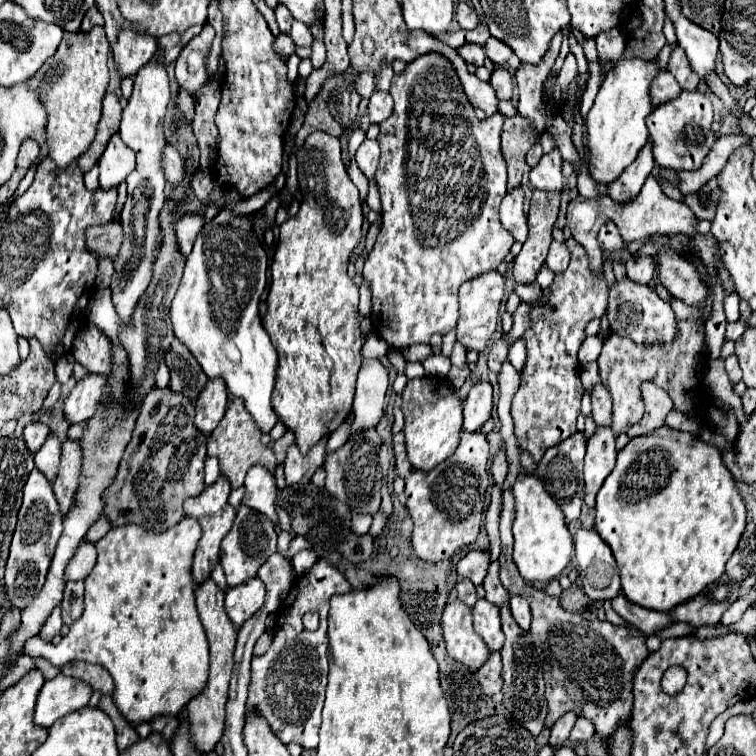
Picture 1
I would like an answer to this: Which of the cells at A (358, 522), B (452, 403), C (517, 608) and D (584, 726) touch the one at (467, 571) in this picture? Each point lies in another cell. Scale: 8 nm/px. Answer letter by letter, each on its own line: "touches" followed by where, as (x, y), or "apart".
A: apart
B: apart
C: apart
D: apart

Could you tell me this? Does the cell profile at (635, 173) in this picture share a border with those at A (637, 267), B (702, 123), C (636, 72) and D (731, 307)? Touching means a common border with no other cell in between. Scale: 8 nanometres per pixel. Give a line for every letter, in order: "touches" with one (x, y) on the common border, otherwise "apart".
A: apart
B: touches (651, 152)
C: touches (628, 165)
D: apart

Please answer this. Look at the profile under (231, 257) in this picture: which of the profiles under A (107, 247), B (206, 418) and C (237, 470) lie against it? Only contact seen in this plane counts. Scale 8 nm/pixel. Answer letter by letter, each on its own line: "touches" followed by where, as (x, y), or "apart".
A: apart
B: touches (224, 384)
C: touches (250, 415)

